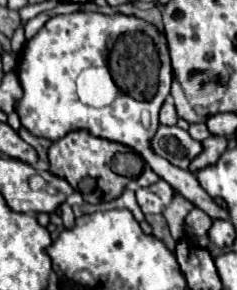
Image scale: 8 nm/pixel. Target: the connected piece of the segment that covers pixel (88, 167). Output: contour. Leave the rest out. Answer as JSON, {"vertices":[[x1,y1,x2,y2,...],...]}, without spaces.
{"vertices":[[75,130,75,132,69,132,67,136,63,136,61,140,51,144,51,148,49,148,49,164,51,164,51,172,55,176,59,176,59,178,65,178,73,188,77,188,77,182,83,176,97,178,97,188,99,188,101,200,113,200,113,198,119,198,123,194,125,186,131,182,131,178,119,176,119,174,115,174,111,170,111,158,117,152,131,152,131,148,125,146,125,144,119,144,119,142,115,144,111,140,97,138,97,136,89,134,87,130]]}

